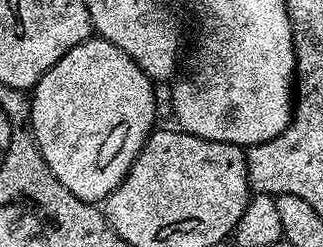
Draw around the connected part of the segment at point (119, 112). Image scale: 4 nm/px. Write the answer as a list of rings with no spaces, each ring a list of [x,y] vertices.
[[[92,38],[73,46],[41,79],[29,96],[29,127],[39,153],[45,158],[53,178],[87,204],[107,199],[109,193],[125,178],[137,154],[151,135],[155,124],[155,92],[152,80],[137,66],[125,50],[113,42]]]

